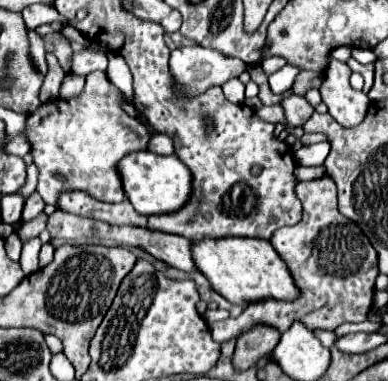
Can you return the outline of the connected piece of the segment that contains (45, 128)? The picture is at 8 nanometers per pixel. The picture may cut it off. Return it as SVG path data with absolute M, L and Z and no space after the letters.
M92 71L86 77L84 93L80 97L44 103L38 111L28 115L30 153L40 169L38 193L46 203L56 205L58 193L66 189L82 189L94 199L106 203L122 203L126 199L118 159L148 149L148 145L144 145L142 135L128 127L130 119L120 103L122 91L108 81L104 71Z

